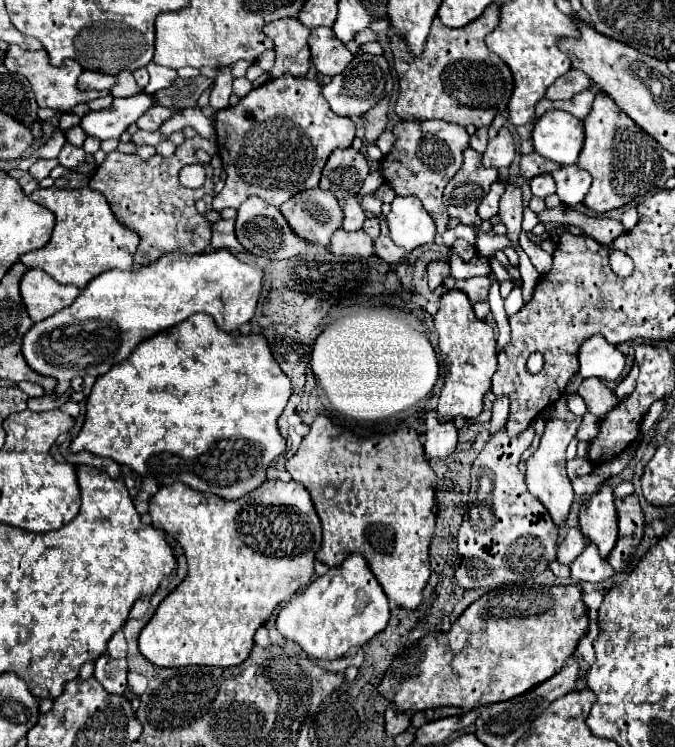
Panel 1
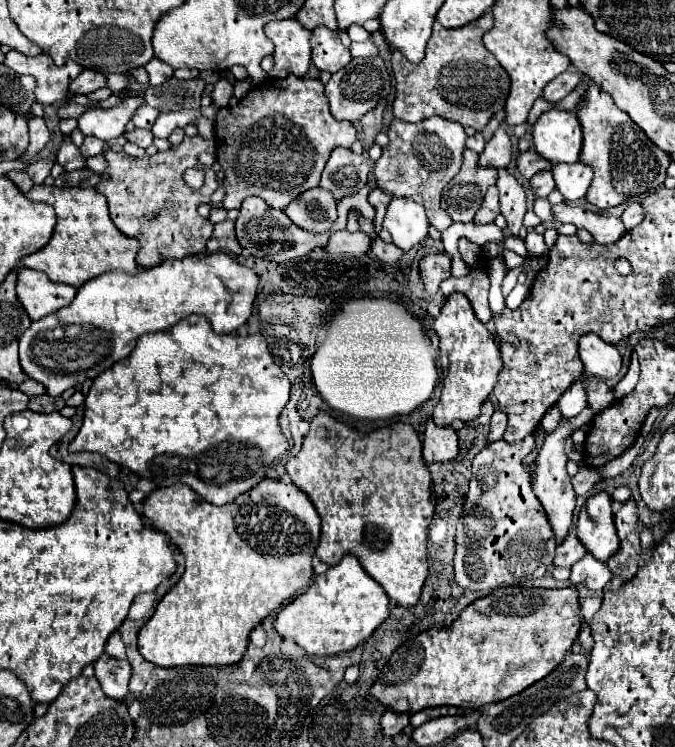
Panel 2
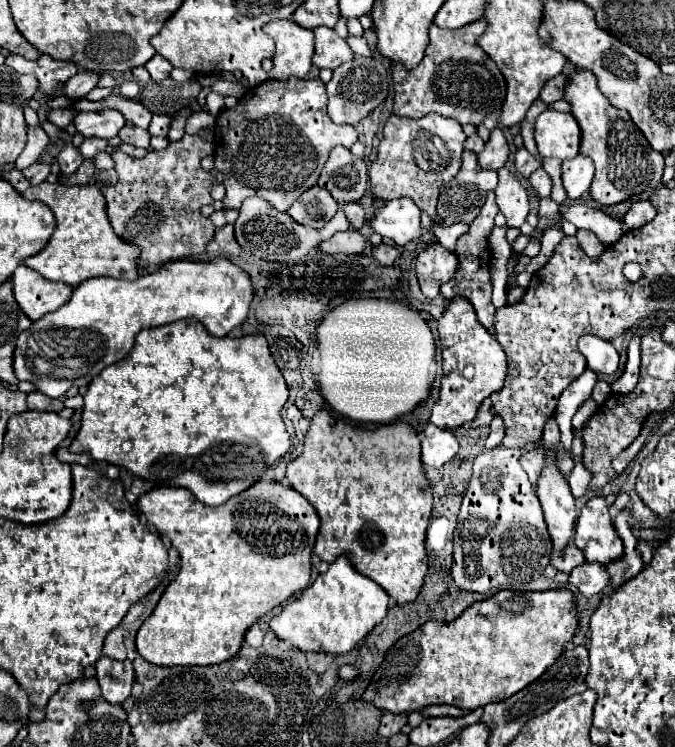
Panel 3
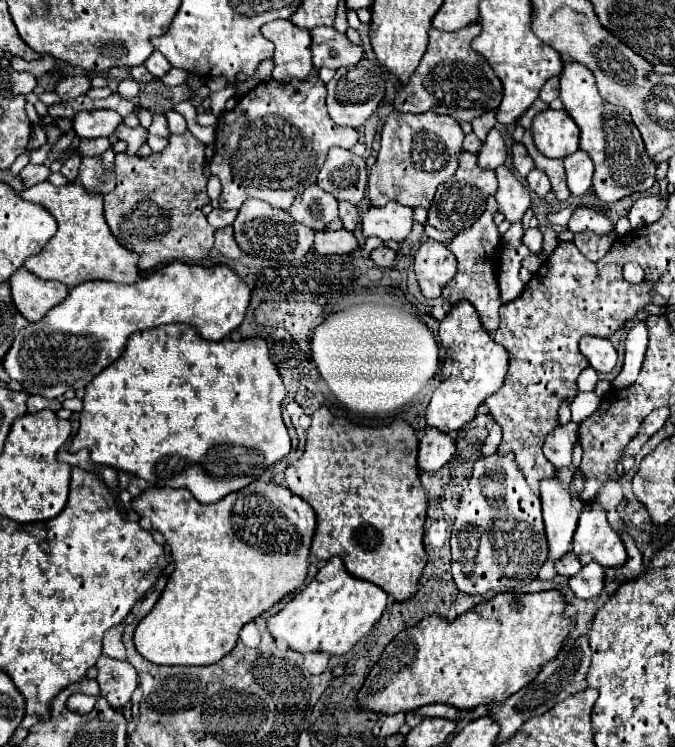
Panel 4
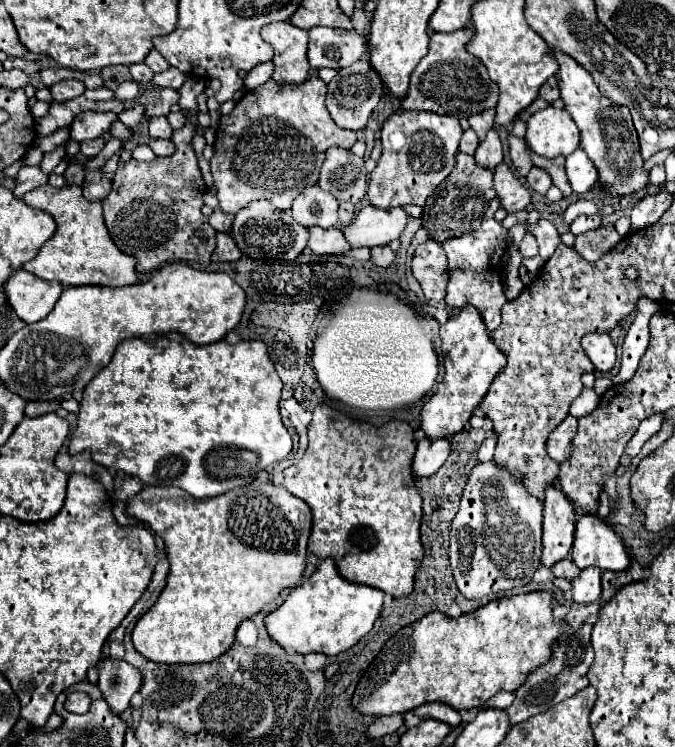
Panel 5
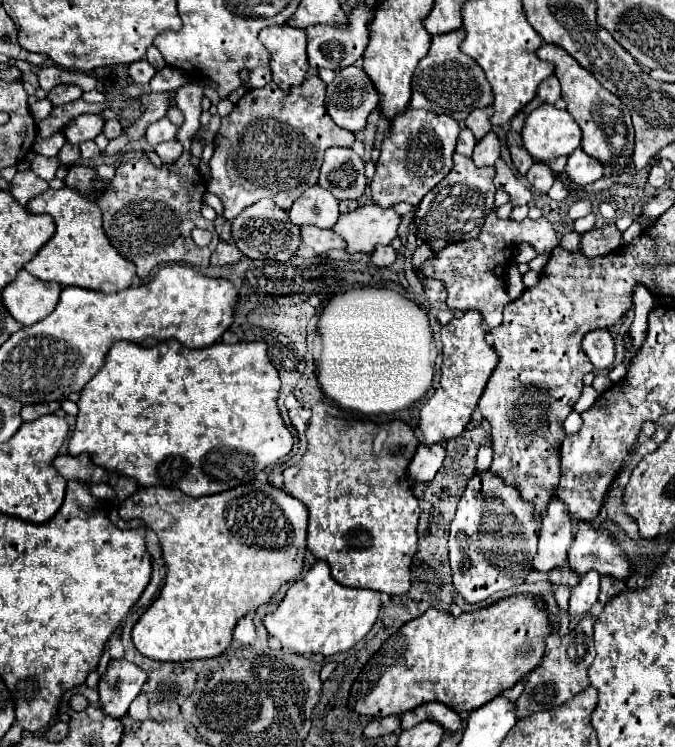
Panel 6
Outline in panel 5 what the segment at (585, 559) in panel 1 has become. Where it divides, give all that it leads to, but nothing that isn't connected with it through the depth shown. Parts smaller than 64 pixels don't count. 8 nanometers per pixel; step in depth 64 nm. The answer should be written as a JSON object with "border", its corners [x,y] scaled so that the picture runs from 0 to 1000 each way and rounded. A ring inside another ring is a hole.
{"border":[[[868,760],[859,766],[853,776],[847,776],[847,806],[853,809],[877,809],[889,801],[889,771],[886,760]]]}

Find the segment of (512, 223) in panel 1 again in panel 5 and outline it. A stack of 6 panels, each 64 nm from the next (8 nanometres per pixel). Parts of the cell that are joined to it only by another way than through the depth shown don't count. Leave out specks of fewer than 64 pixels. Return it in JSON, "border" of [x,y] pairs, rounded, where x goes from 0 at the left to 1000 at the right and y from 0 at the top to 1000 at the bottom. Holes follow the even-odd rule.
{"border":[[[747,217],[738,220],[732,228],[732,254],[738,257],[738,265],[744,268],[744,276],[753,284],[773,281],[788,268],[785,254],[773,246],[770,238],[764,238],[764,233]]]}

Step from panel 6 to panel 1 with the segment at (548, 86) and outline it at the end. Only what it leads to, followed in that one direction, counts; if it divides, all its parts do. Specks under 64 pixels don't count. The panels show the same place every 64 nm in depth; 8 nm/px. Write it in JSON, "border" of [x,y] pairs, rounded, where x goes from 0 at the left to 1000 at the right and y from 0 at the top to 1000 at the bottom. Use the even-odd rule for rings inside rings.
{"border":[[[844,94],[836,102],[830,102],[812,120],[809,120],[809,131],[812,134],[841,134],[850,126],[862,123],[874,118],[874,104],[862,102],[859,94]]]}

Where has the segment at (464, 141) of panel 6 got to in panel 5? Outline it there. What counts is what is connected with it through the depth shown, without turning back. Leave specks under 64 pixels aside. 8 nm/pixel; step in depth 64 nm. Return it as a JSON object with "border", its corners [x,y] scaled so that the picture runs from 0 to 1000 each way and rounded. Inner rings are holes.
{"border":[[[693,171],[693,174],[684,179],[684,187],[681,187],[681,203],[687,203],[687,206],[702,206],[708,190],[711,190],[708,182]]]}

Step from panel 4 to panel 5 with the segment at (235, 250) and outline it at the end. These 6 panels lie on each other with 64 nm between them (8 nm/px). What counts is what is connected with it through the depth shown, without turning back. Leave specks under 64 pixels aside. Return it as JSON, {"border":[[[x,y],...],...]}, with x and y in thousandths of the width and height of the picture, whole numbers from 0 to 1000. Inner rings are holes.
{"border":[[[323,311],[320,319],[323,319],[323,327],[320,327],[317,337],[320,337],[326,351],[350,351],[359,343],[359,337],[350,332],[350,327],[347,327],[341,313],[326,313]]]}

